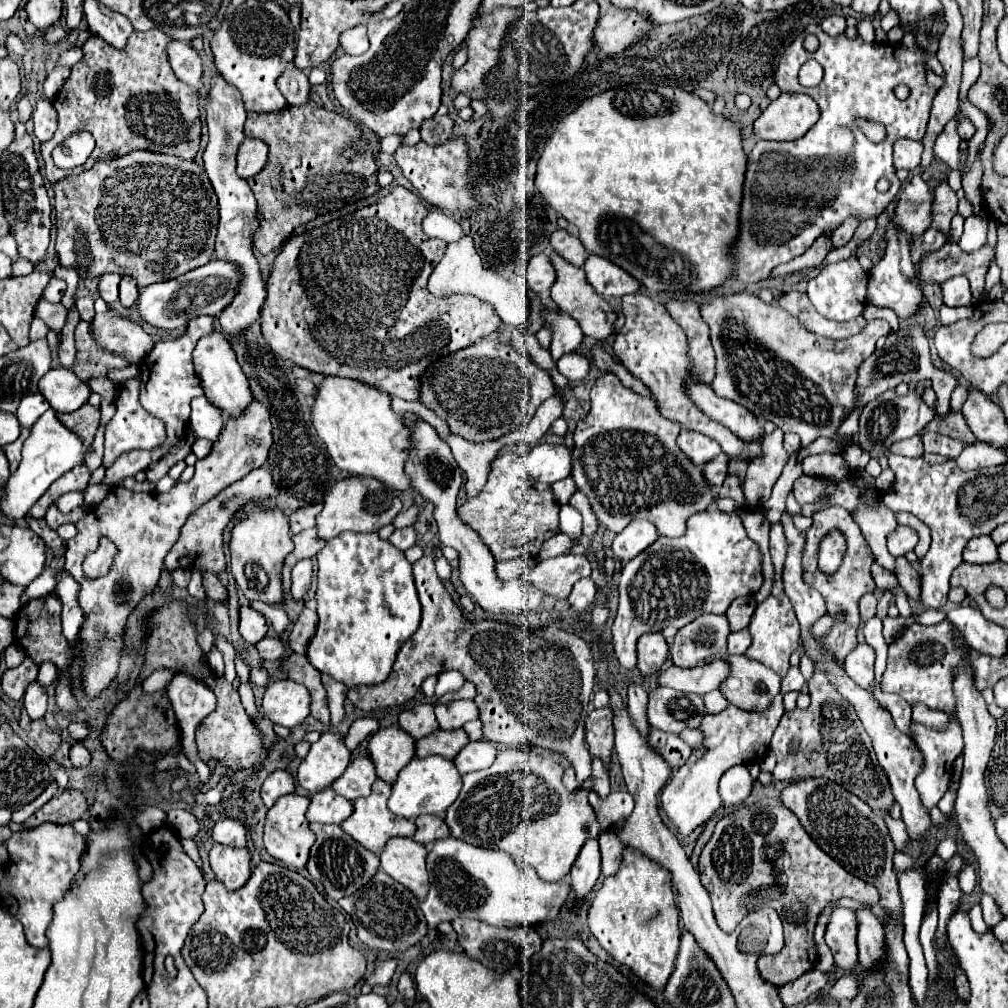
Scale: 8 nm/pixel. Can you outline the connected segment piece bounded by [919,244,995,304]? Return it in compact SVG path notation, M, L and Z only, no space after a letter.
M985 244L977 252L963 252L959 246L943 246L921 260L923 282L945 282L953 276L965 276L971 282L973 304L983 296L985 274L995 260L995 248Z

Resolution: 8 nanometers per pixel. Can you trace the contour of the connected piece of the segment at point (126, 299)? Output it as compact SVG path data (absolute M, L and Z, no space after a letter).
M123 278L121 280L121 286L119 286L119 298L121 298L121 304L131 308L135 306L137 298L139 298L139 288L137 288L137 282L133 278Z

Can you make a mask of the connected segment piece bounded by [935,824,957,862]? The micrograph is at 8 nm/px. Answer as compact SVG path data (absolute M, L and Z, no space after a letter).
M951 824L951 826L947 828L947 836L937 844L935 854L937 854L943 862L947 862L955 852L957 852L957 844L955 844L955 826Z

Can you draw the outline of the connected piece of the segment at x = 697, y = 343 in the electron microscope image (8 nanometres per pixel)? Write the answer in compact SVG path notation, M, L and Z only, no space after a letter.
M673 300L667 304L671 316L679 322L689 338L689 356L693 358L695 372L707 384L715 378L715 352L709 338L709 326L703 322L699 306L691 300Z

